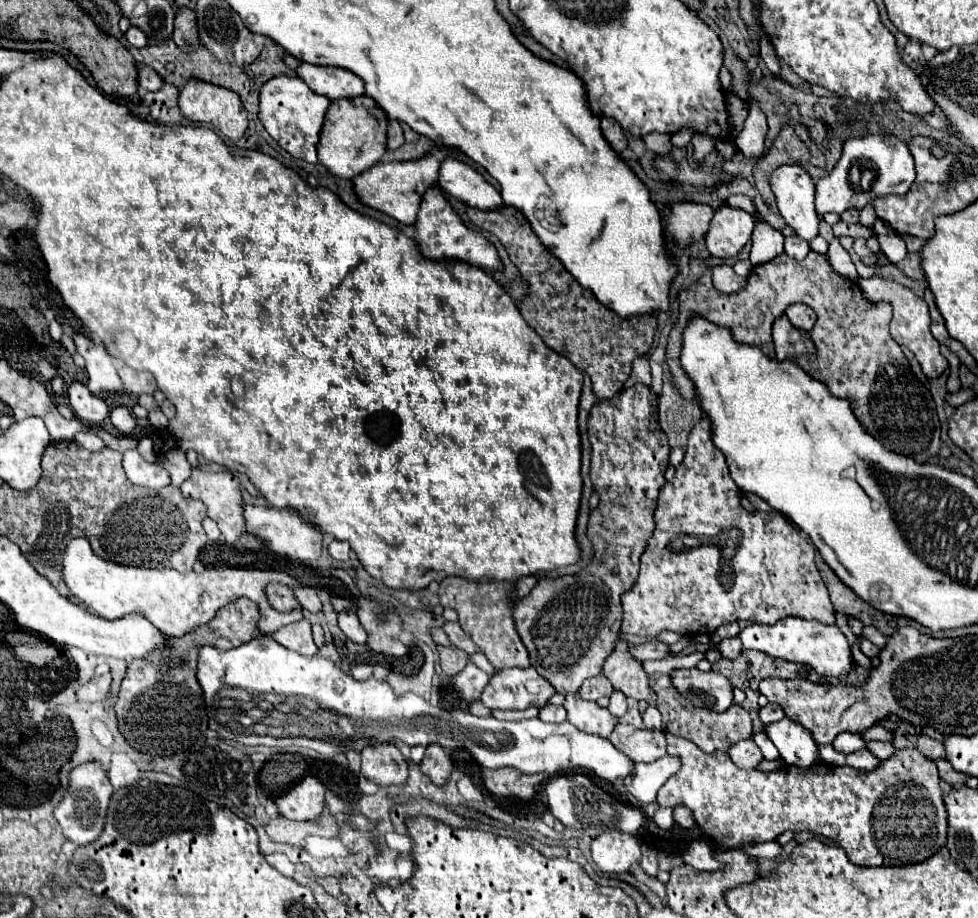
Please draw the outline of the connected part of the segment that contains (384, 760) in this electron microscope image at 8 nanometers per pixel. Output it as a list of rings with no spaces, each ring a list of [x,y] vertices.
[[[393,743],[367,745],[361,751],[361,775],[377,785],[399,785],[407,781],[407,761]]]

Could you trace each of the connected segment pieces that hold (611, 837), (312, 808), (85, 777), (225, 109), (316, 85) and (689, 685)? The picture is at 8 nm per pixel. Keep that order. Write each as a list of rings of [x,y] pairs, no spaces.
[[[605,831],[593,839],[591,855],[601,871],[623,873],[641,859],[641,841],[623,831]]]
[[[307,775],[279,797],[273,797],[273,803],[277,805],[279,813],[287,819],[311,821],[317,819],[323,809],[325,789],[317,777]]]
[[[89,761],[89,763],[83,763],[79,767],[71,769],[67,793],[63,795],[61,803],[53,811],[55,821],[63,829],[63,835],[77,845],[87,845],[87,843],[95,841],[99,837],[99,833],[103,831],[111,793],[113,793],[113,787],[109,783],[109,777],[97,761]]]
[[[189,79],[189,83],[185,83],[185,87],[179,91],[179,107],[187,119],[199,123],[211,123],[217,131],[221,131],[225,137],[233,141],[241,139],[247,129],[247,111],[239,95],[231,89],[223,89],[213,83],[201,83],[201,79]]]
[[[303,63],[297,67],[297,77],[303,79],[319,95],[325,95],[333,101],[341,97],[357,97],[365,91],[365,83],[361,83],[357,75],[339,67],[317,67]]]
[[[697,667],[691,669],[675,669],[671,675],[673,687],[685,695],[695,707],[705,707],[715,713],[723,713],[727,707],[733,705],[731,683],[713,671],[699,671]]]

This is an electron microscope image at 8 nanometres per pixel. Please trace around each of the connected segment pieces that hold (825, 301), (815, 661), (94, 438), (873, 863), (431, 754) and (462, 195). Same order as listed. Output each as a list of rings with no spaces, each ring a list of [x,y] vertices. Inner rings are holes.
[[[811,251],[803,261],[793,261],[783,253],[769,263],[753,267],[745,289],[737,293],[719,293],[713,287],[711,279],[697,279],[697,283],[679,291],[677,299],[679,315],[673,331],[669,333],[665,361],[669,365],[671,379],[677,391],[681,391],[685,399],[699,403],[693,381],[689,379],[679,361],[683,347],[683,331],[693,317],[703,317],[719,327],[727,327],[737,343],[759,347],[767,357],[773,359],[773,321],[781,317],[789,305],[804,303],[817,313],[817,321],[809,331],[809,337],[817,345],[817,351],[813,355],[797,357],[797,365],[801,365],[801,369],[807,371],[813,379],[827,385],[827,389],[835,397],[847,399],[865,431],[877,441],[881,441],[889,451],[913,457],[917,463],[927,463],[931,457],[939,455],[941,427],[939,417],[935,413],[935,403],[927,387],[917,381],[901,347],[889,335],[889,303],[873,305],[865,301],[859,287],[855,283],[851,287],[849,279],[837,275],[825,255]],[[817,329],[821,329],[821,339],[817,339]]]
[[[789,615],[785,619],[779,619],[775,625],[753,623],[739,633],[739,639],[743,649],[757,649],[757,651],[769,653],[771,657],[803,663],[825,679],[845,677],[853,669],[853,655],[851,655],[849,641],[837,625],[825,625],[819,621],[807,621],[795,615]]]
[[[79,431],[79,433],[75,435],[75,439],[73,439],[73,441],[75,441],[77,445],[81,445],[81,447],[89,449],[89,451],[101,451],[101,449],[105,447],[103,439],[101,439],[99,435],[91,433],[91,431]]]
[[[667,733],[667,753],[669,755],[677,755],[683,765],[681,769],[677,771],[677,775],[673,775],[657,793],[657,803],[659,805],[665,805],[669,807],[671,805],[677,805],[677,803],[683,803],[691,809],[697,825],[721,847],[725,849],[741,849],[745,845],[755,845],[755,843],[767,843],[767,841],[777,841],[777,837],[783,833],[783,831],[811,831],[811,833],[819,833],[819,835],[825,835],[827,839],[833,839],[839,847],[845,849],[847,857],[851,863],[855,865],[861,865],[861,867],[877,867],[877,865],[909,865],[909,863],[919,863],[919,861],[925,861],[929,859],[933,853],[939,851],[939,847],[945,845],[945,839],[947,839],[947,813],[945,813],[945,805],[943,805],[943,793],[941,793],[941,787],[939,787],[939,775],[937,775],[937,767],[931,759],[927,759],[925,755],[921,755],[917,749],[909,747],[909,749],[899,749],[895,751],[889,759],[881,761],[881,765],[865,775],[857,775],[857,769],[853,767],[837,767],[837,765],[827,765],[827,763],[815,763],[813,767],[781,767],[777,771],[743,771],[739,769],[737,765],[731,763],[729,755],[727,753],[713,753],[713,755],[707,755],[703,753],[695,743],[689,743],[687,739],[681,739],[677,735],[669,735]]]
[[[431,743],[431,747],[427,747],[425,757],[421,761],[421,771],[427,777],[431,777],[433,783],[443,785],[449,779],[451,769],[453,769],[453,761],[451,761],[449,753],[441,745]]]
[[[445,159],[439,169],[439,187],[453,199],[475,209],[497,209],[503,205],[499,191],[489,185],[471,165]]]

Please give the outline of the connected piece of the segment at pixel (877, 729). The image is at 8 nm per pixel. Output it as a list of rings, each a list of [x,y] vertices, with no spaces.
[[[873,725],[873,727],[869,727],[867,731],[861,731],[861,739],[863,741],[891,741],[891,731],[887,731],[885,727],[881,727],[881,725]]]

